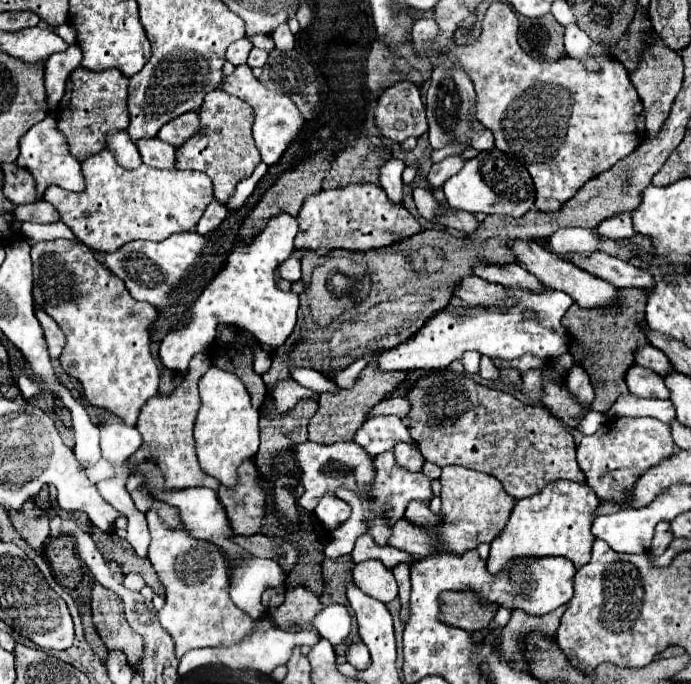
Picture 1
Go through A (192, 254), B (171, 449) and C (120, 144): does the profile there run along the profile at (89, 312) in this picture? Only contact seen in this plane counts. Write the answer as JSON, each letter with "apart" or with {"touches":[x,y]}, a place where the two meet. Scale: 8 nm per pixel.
{"A":{"touches":[123,282]},"B":{"touches":[141,407]},"C":"apart"}

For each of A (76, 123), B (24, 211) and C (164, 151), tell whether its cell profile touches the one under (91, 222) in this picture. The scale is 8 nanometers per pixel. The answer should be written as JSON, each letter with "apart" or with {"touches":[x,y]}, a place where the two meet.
{"A":{"touches":[94,154]},"B":{"touches":[53,206]},"C":{"touches":[157,167]}}

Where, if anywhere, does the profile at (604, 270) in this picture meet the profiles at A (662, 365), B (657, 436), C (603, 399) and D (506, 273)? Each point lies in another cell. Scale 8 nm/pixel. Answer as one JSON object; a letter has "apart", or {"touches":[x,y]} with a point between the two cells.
{"A":"apart","B":"apart","C":{"touches":[634,287]},"D":"apart"}

